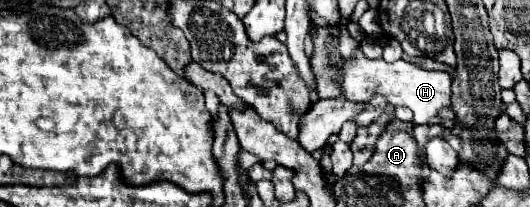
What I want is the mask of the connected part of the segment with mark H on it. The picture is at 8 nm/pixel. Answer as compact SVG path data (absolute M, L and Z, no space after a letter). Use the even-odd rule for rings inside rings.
M356 50L354 60L344 60L344 78L342 78L344 96L354 102L370 102L372 96L382 94L394 106L406 106L414 112L414 124L440 122L440 110L452 108L452 74L424 70L416 64L396 60L392 64L384 60L368 60L360 50Z

